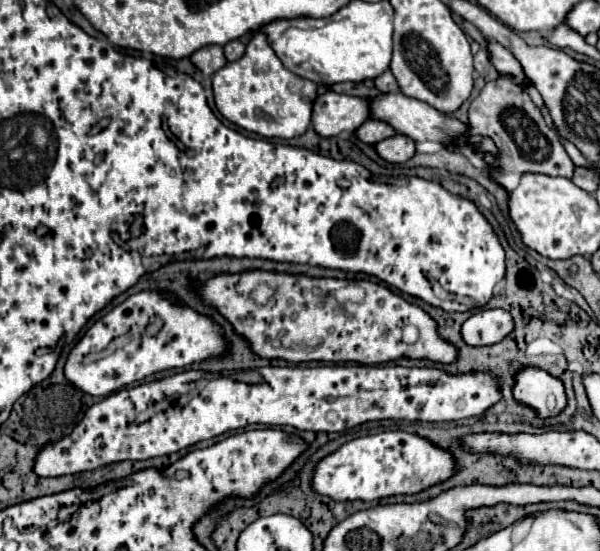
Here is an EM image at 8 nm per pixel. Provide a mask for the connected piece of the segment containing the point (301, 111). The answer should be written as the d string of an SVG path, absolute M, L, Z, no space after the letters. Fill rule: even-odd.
M257 32L247 44L245 54L225 64L213 76L215 104L223 118L235 126L255 132L263 138L295 138L301 136L311 120L311 106L317 98L317 84L289 72L275 56L265 36Z

